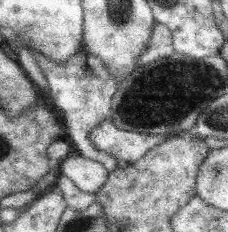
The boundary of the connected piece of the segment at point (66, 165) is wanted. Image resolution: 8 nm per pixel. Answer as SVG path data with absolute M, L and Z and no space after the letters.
M72 154L60 164L60 174L68 179L81 192L97 194L107 182L109 171L105 167L78 154Z

